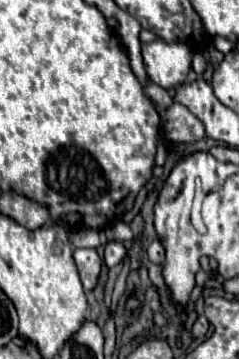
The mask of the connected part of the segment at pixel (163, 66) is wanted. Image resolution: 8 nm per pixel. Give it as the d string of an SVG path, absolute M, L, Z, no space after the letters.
M153 40L143 44L141 54L147 76L161 88L169 90L181 86L187 80L187 74L191 70L191 56L193 56L189 46Z

